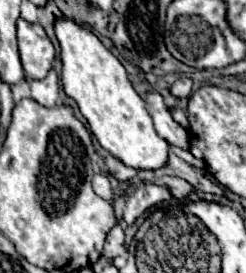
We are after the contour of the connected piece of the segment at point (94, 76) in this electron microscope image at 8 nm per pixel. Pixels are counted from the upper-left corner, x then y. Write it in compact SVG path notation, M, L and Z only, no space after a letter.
M68 18L56 22L56 38L62 48L62 88L76 100L100 146L136 170L158 170L166 166L168 142L156 134L146 104L132 88L118 58L92 32Z

